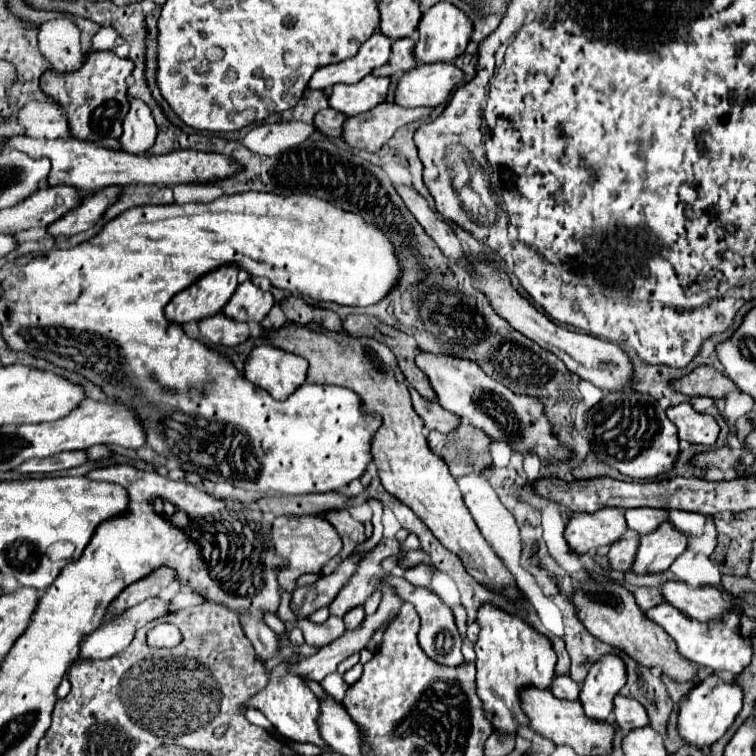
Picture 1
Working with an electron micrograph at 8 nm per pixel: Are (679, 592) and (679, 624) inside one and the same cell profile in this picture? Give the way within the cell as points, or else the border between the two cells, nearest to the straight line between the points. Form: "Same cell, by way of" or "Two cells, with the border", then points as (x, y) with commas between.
Two cells, with the border (666, 602), (679, 609), (687, 617), (702, 622), (720, 619), (729, 609), (735, 607)

